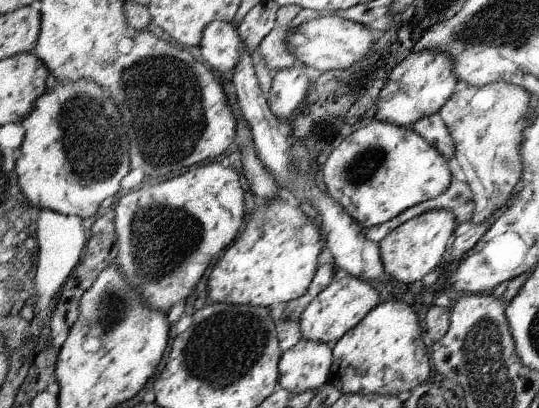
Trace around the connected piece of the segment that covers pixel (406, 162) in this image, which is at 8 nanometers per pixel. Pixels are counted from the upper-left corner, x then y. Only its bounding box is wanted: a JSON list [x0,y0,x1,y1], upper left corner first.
[322,119,452,230]

